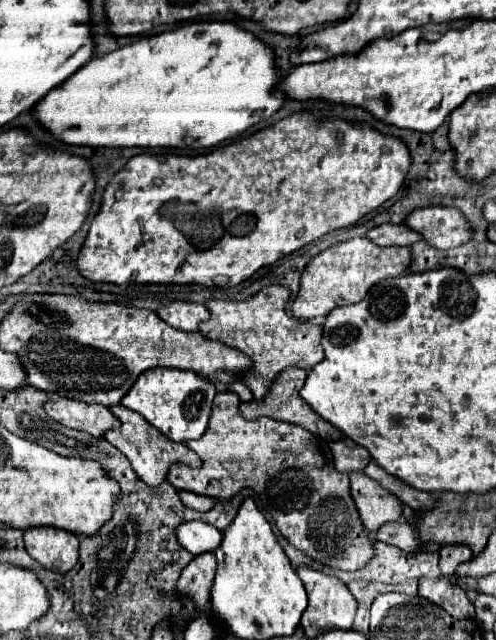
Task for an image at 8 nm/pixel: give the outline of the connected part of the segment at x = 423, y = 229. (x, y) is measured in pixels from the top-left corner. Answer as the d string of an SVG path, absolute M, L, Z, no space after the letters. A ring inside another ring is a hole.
M423 207L407 215L405 225L435 249L453 249L471 237L469 223L453 207Z

